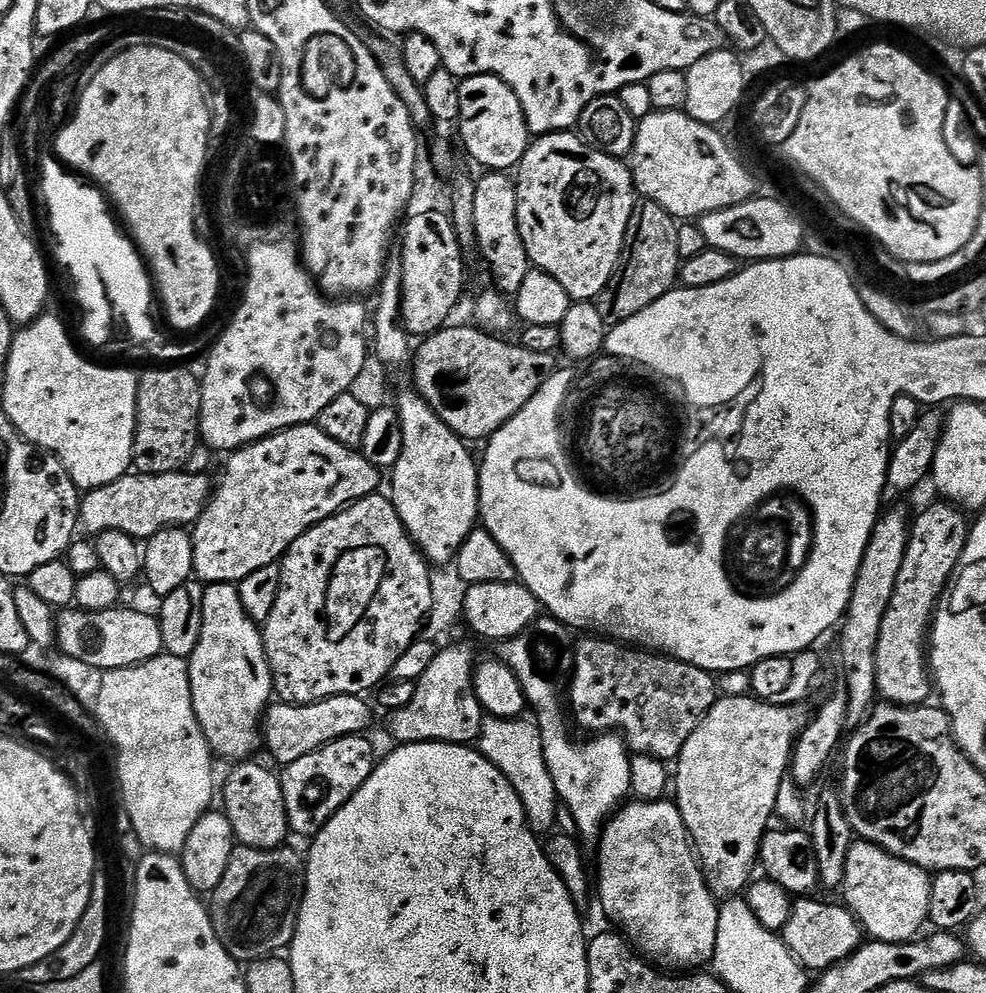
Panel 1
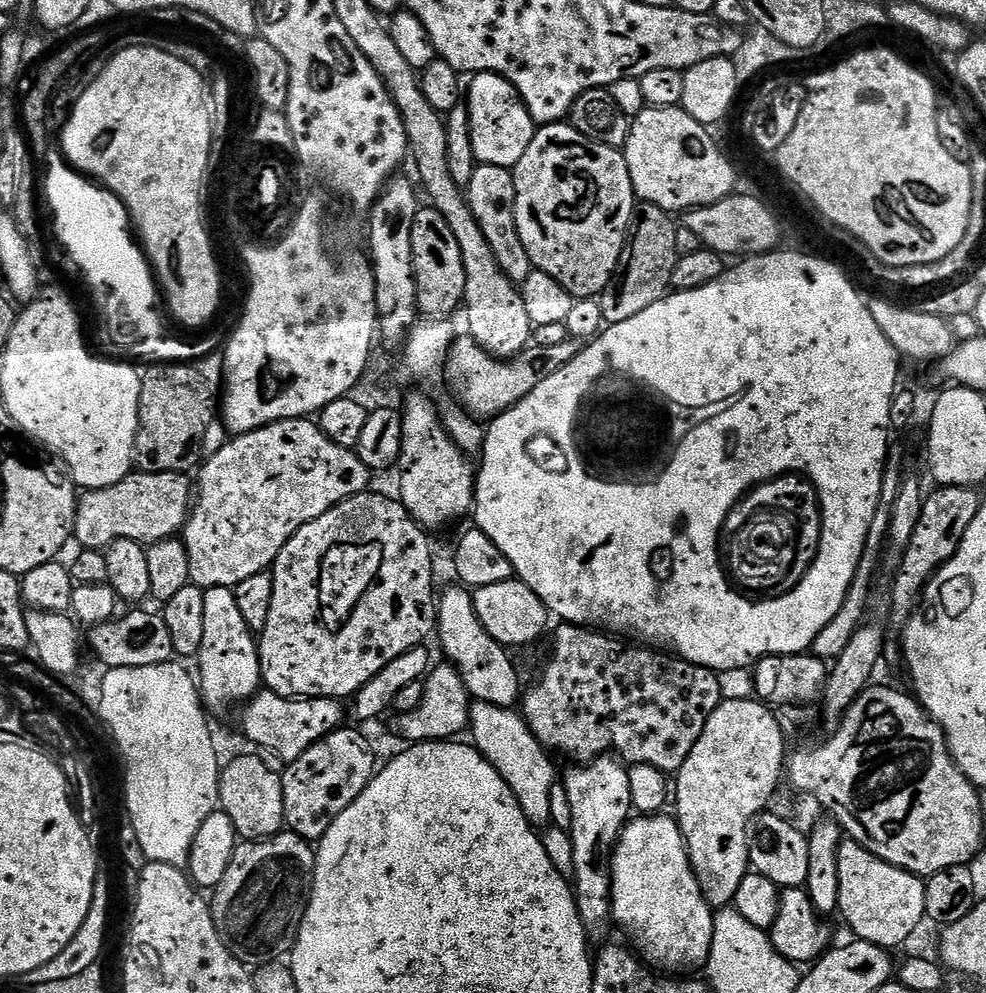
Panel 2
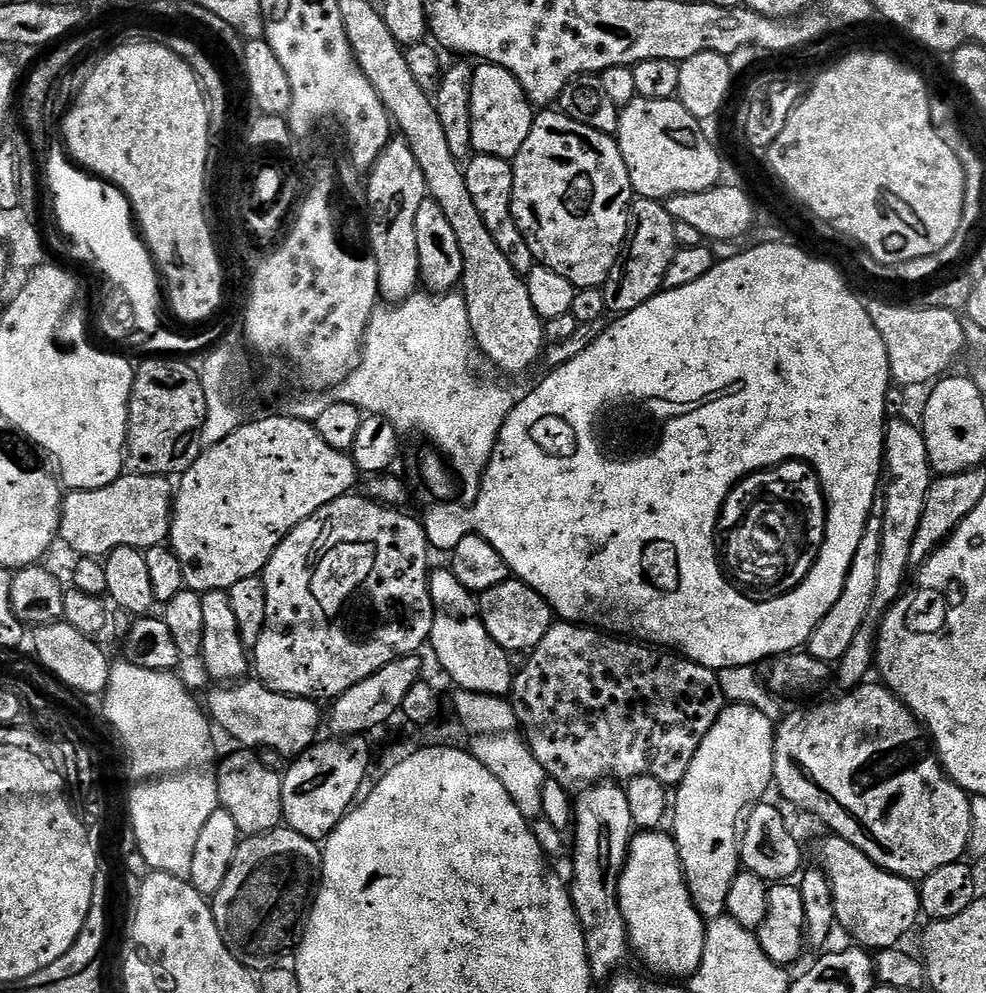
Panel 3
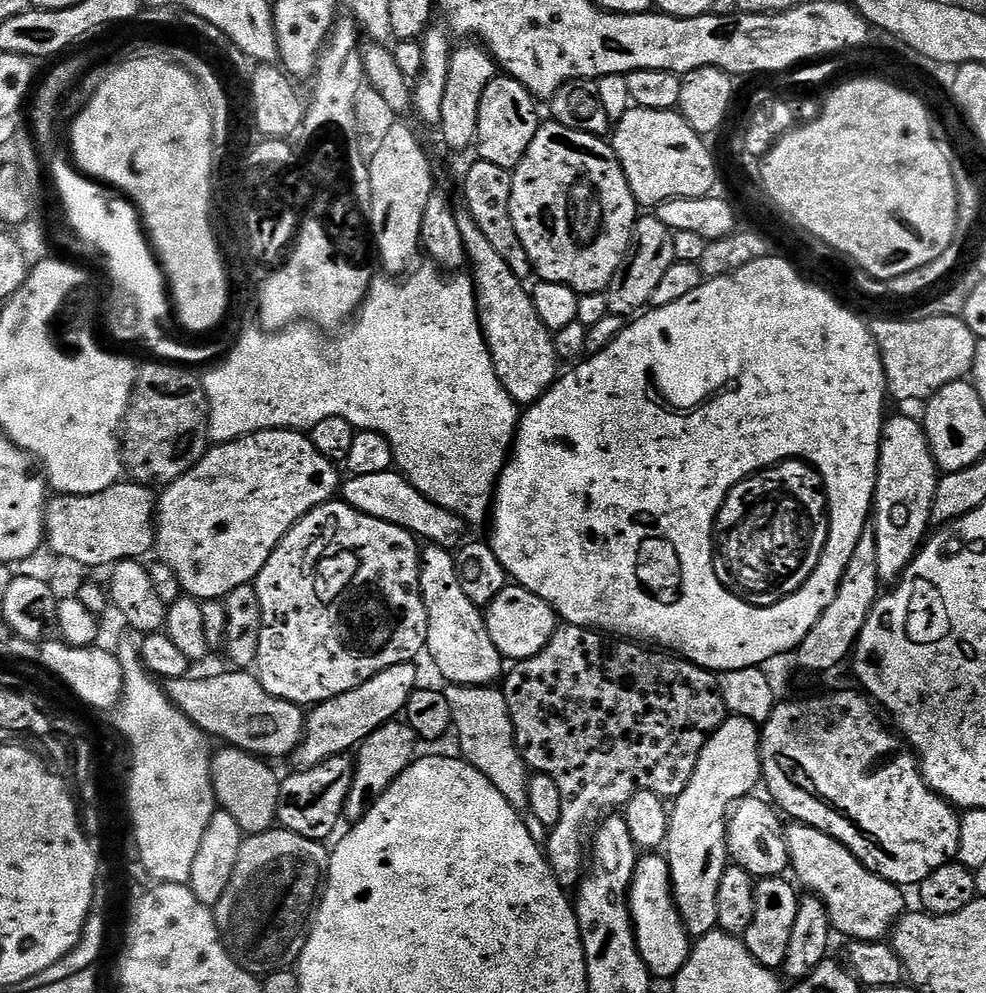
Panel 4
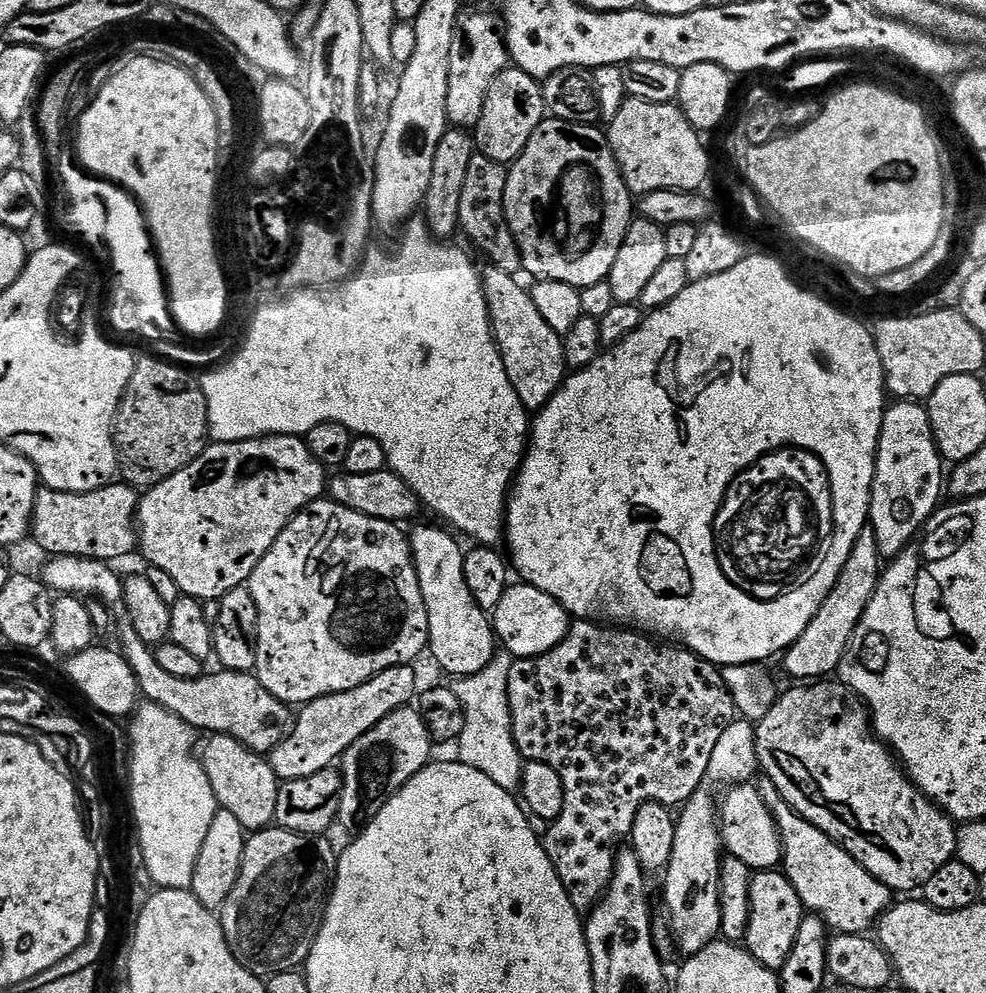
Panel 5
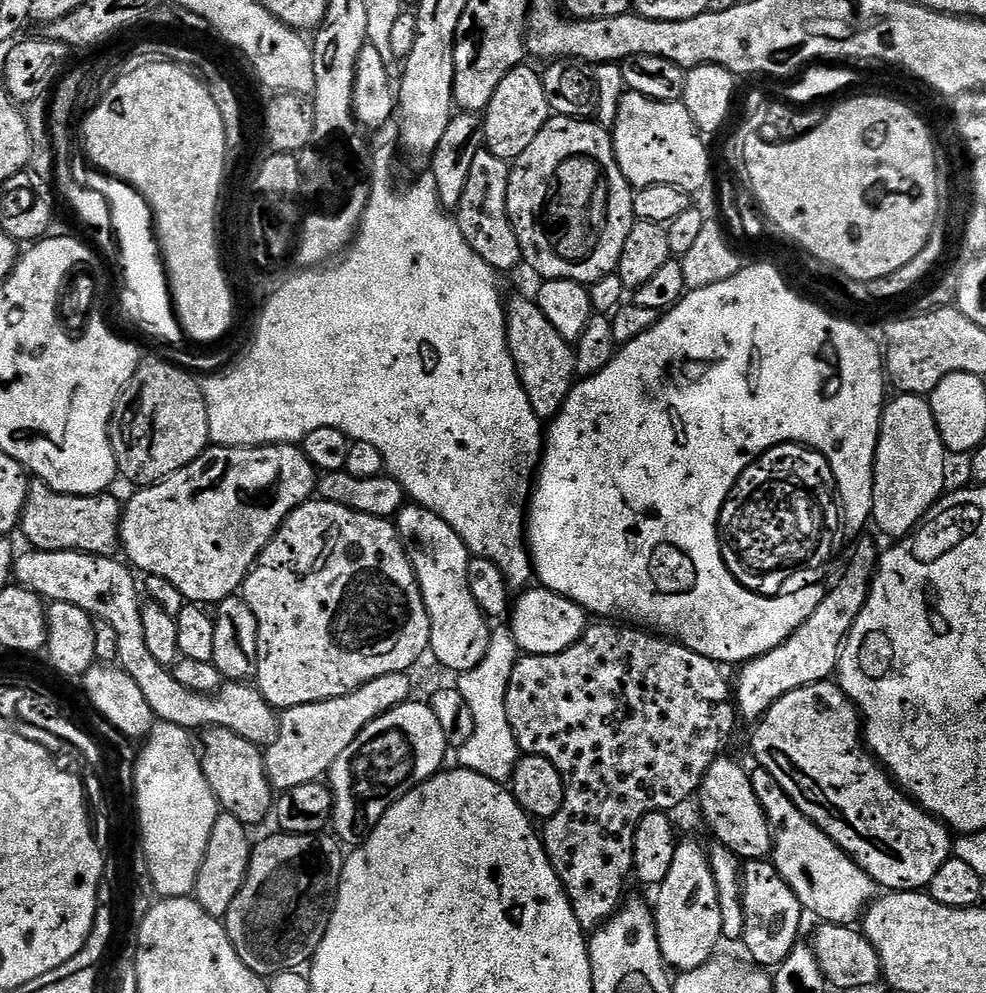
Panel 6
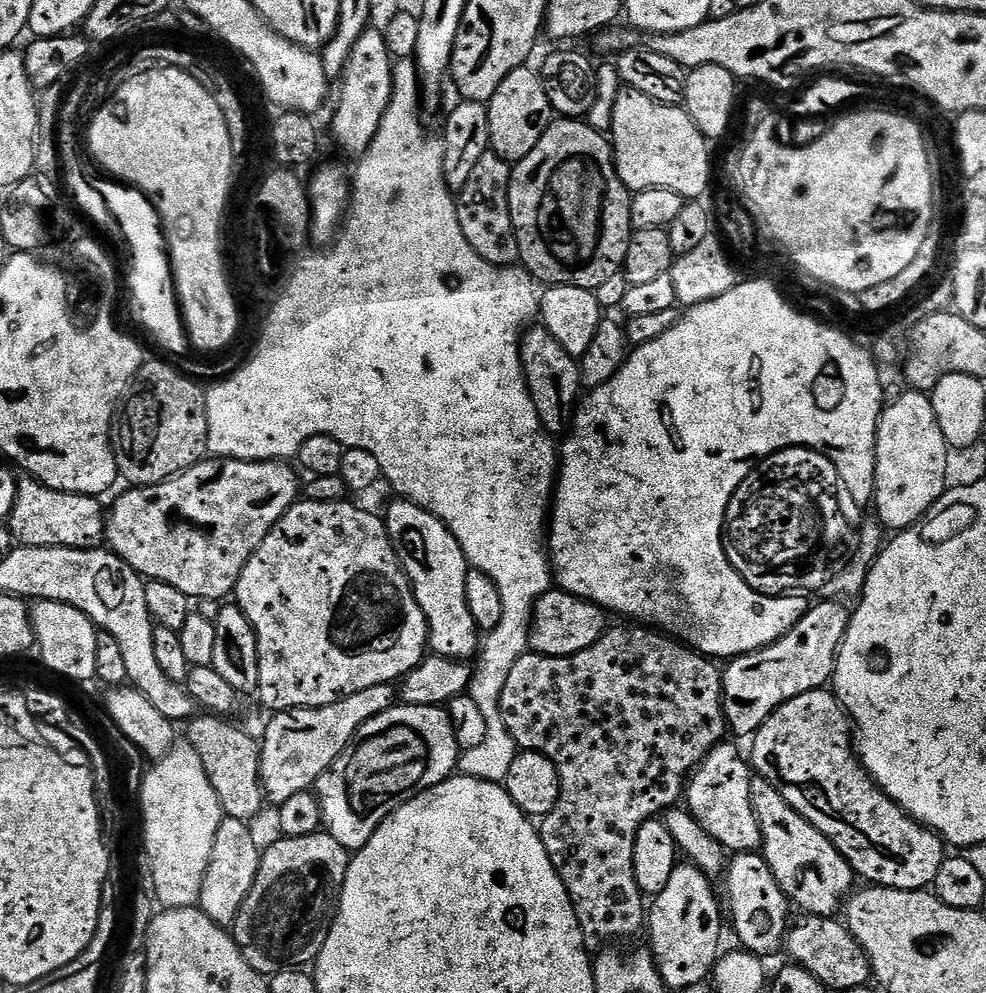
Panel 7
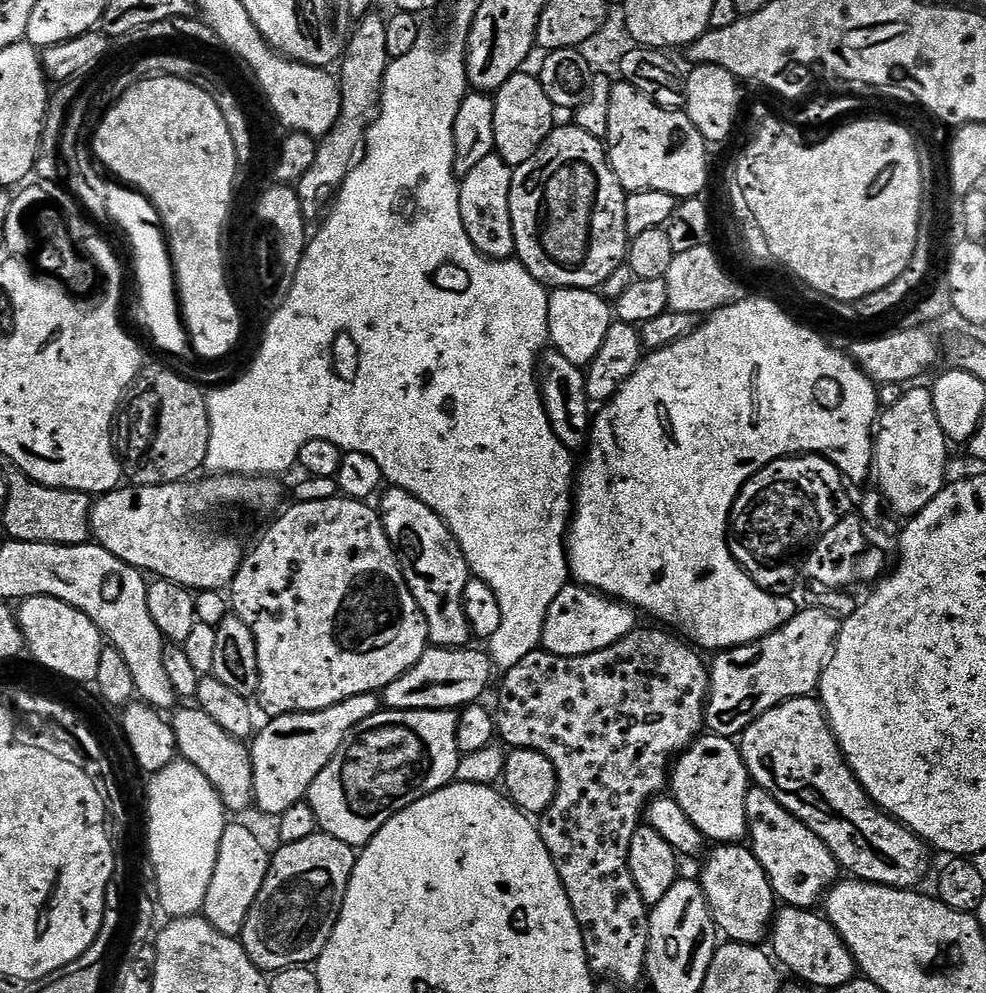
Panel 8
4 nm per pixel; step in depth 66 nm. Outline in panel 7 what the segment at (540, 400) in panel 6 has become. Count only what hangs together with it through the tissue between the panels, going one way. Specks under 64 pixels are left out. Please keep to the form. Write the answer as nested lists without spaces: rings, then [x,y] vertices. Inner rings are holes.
[[[533,327],[522,340],[520,359],[524,361],[524,376],[528,379],[528,389],[532,391],[532,400],[536,403],[545,432],[564,434],[569,431],[574,419],[573,409],[577,407],[582,396],[580,365],[577,357],[566,354],[566,350],[558,346],[558,342],[548,333],[547,328],[536,327]]]

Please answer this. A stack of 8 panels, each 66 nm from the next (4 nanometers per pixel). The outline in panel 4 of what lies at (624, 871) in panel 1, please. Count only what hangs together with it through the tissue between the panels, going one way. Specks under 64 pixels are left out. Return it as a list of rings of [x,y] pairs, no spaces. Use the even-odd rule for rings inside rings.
[[[644,854],[637,859],[636,874],[633,880],[632,905],[633,923],[637,926],[637,940],[643,958],[649,964],[649,971],[657,977],[675,977],[676,973],[684,969],[684,964],[688,961],[688,956],[691,955],[694,946],[690,934],[680,917],[680,909],[676,903],[676,898],[672,894],[672,870],[663,855]]]

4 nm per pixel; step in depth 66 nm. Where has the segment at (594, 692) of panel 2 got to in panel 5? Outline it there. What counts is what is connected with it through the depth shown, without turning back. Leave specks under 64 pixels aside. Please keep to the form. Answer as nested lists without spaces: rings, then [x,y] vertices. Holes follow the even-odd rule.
[[[576,620],[569,627],[566,638],[541,656],[516,658],[512,661],[510,682],[508,683],[508,701],[510,702],[510,718],[514,742],[518,746],[521,757],[525,761],[537,760],[553,767],[562,780],[565,800],[562,812],[556,820],[549,823],[548,832],[543,836],[544,849],[558,874],[560,881],[566,886],[566,894],[570,902],[574,902],[576,911],[587,914],[600,903],[604,893],[608,891],[612,875],[616,869],[620,840],[627,841],[632,835],[634,818],[643,804],[662,804],[665,806],[683,806],[696,792],[701,791],[703,780],[708,776],[710,754],[714,754],[714,746],[718,746],[718,738],[722,738],[722,730],[737,719],[735,702],[732,701],[730,690],[724,684],[721,669],[701,656],[695,656],[683,646],[669,646],[657,642],[647,634],[635,630],[625,630],[615,626],[601,626],[590,620]]]

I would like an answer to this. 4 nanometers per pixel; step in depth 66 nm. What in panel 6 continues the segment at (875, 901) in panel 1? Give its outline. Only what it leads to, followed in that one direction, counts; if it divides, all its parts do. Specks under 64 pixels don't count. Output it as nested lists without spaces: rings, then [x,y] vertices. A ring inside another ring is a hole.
[[[756,766],[753,769],[750,775],[754,794],[774,833],[771,859],[790,890],[794,890],[801,908],[805,913],[812,915],[813,912],[817,921],[825,924],[855,925],[868,905],[877,899],[878,885],[814,821],[799,812],[765,768]]]

